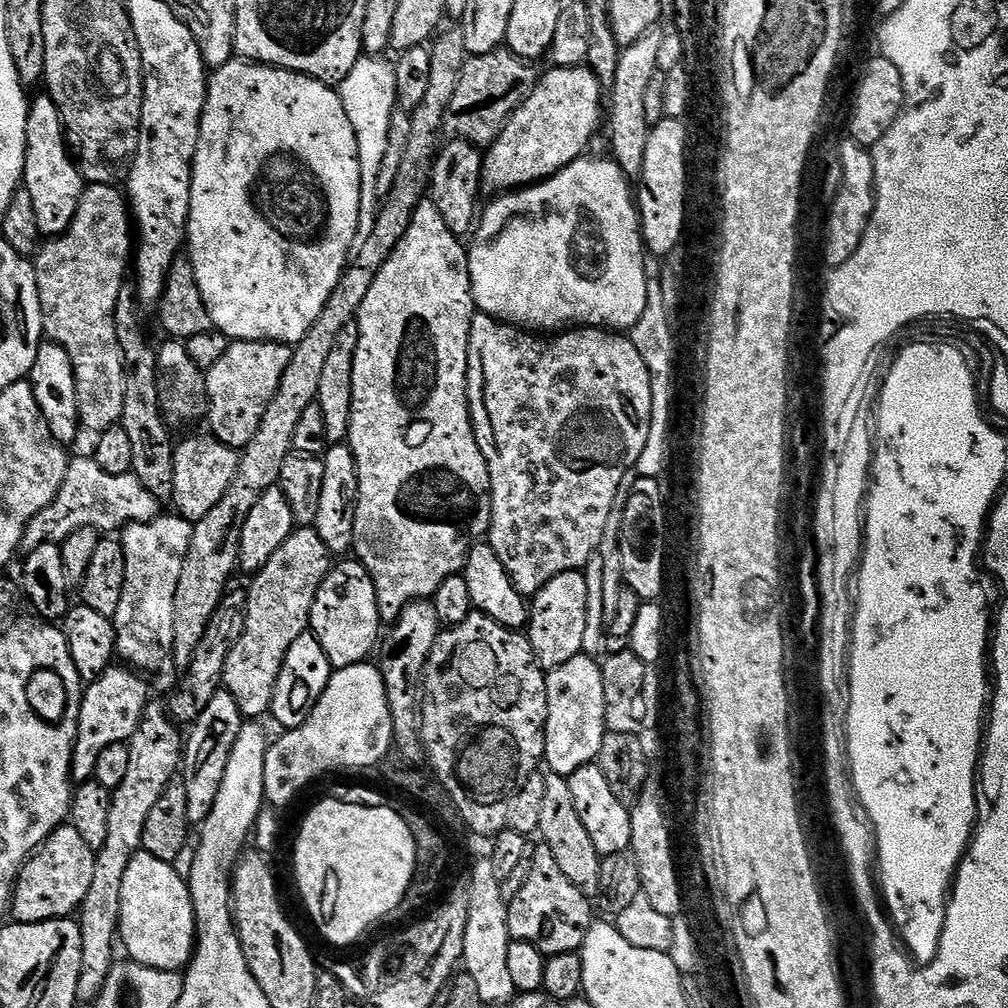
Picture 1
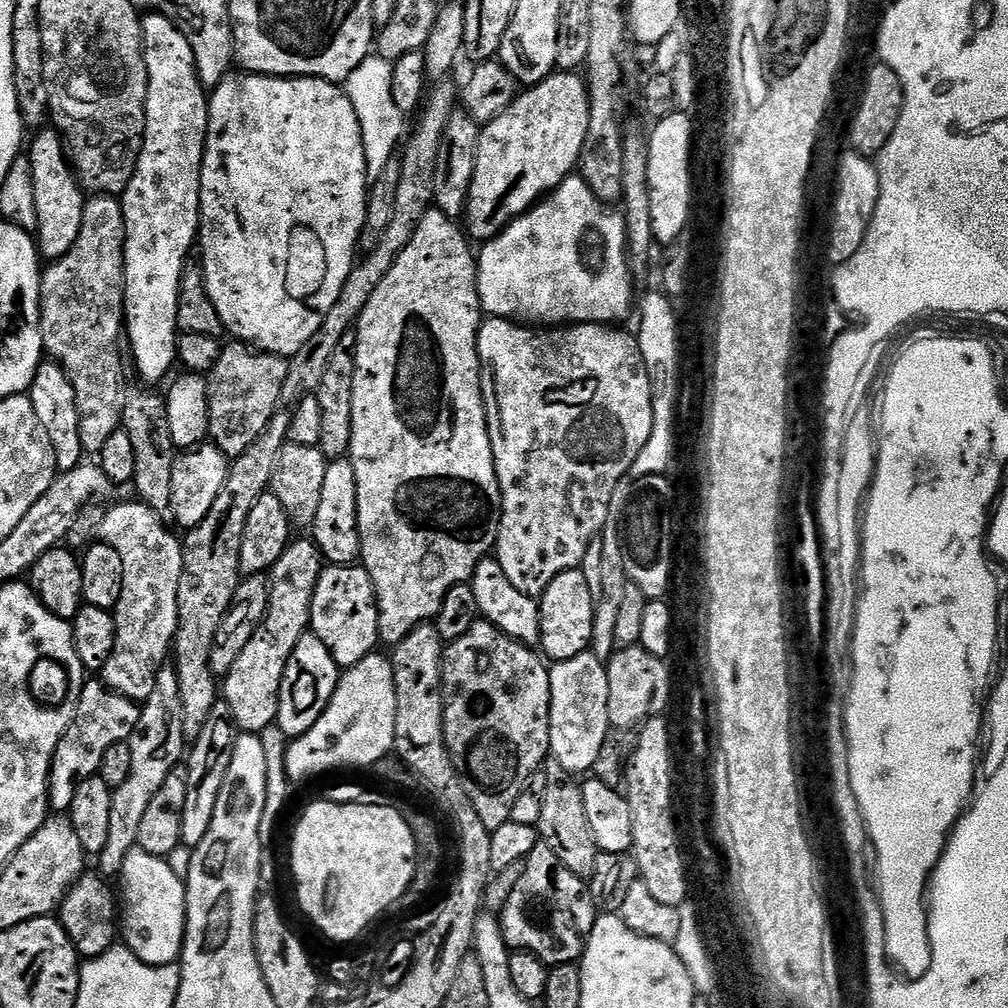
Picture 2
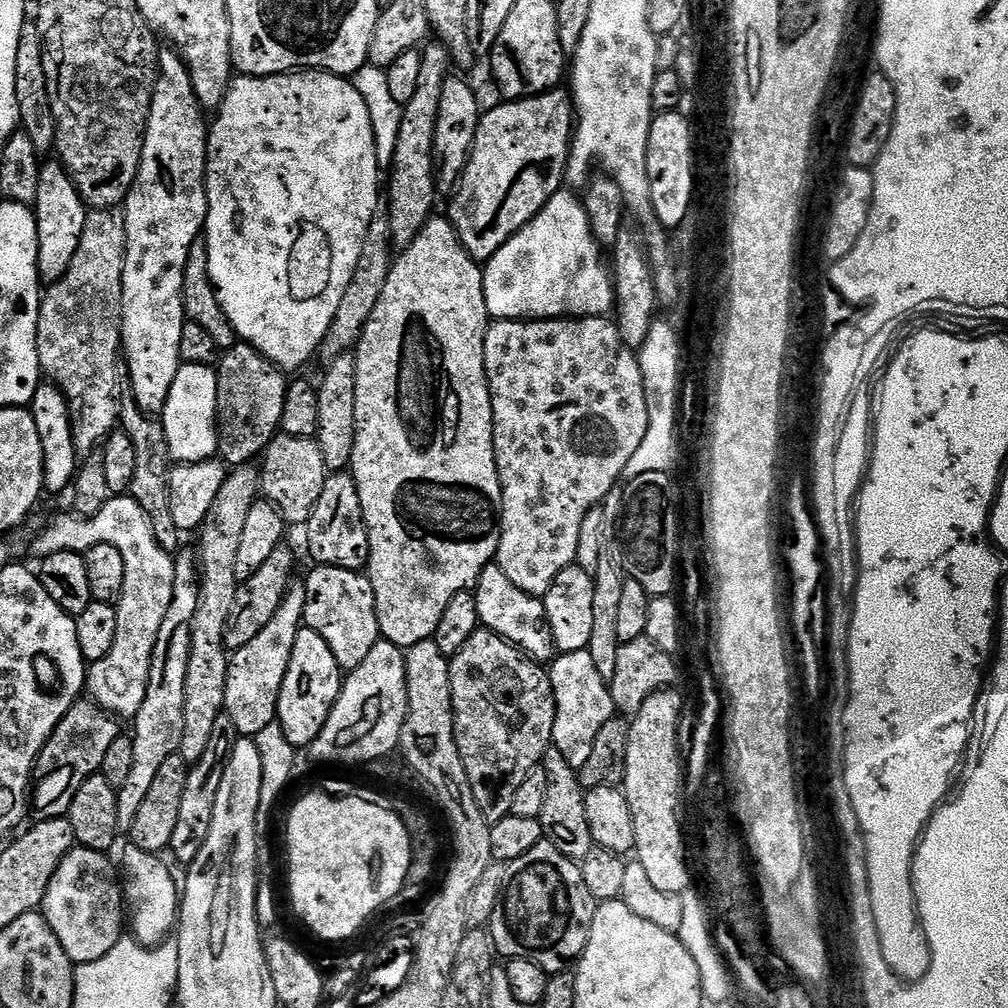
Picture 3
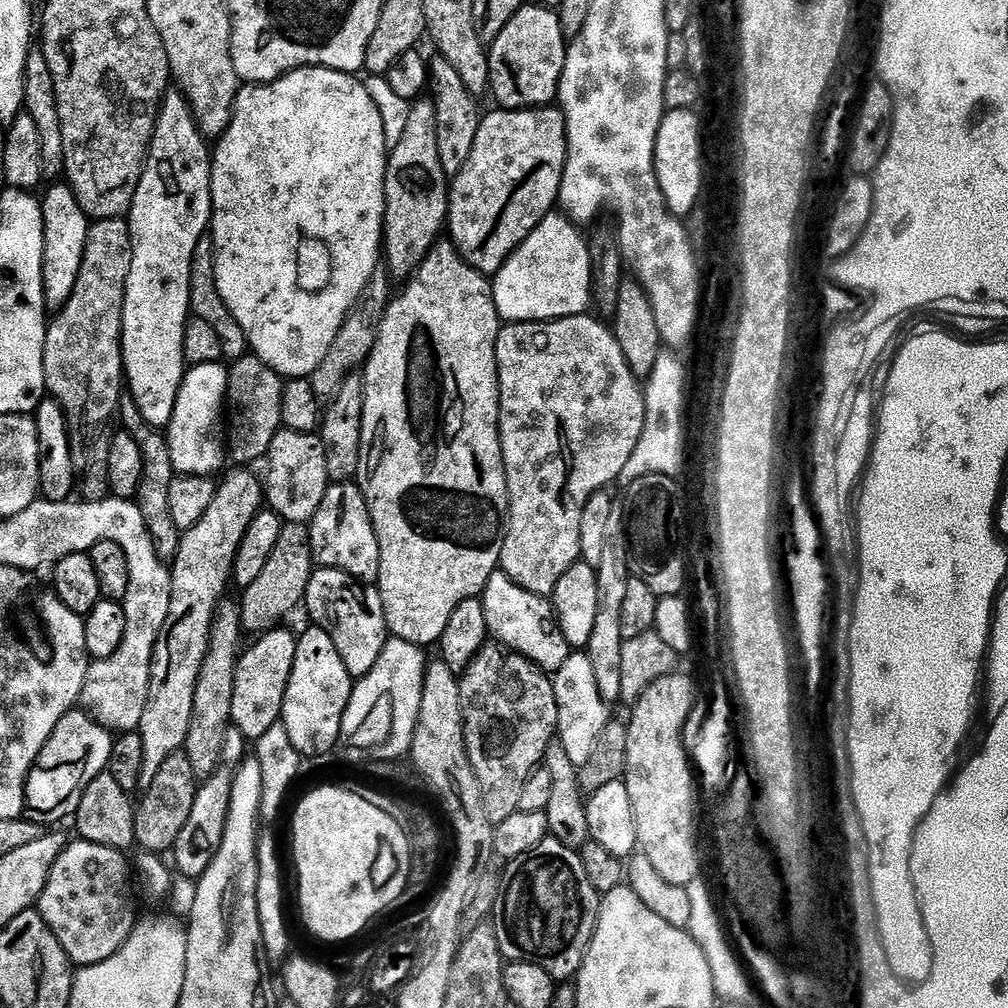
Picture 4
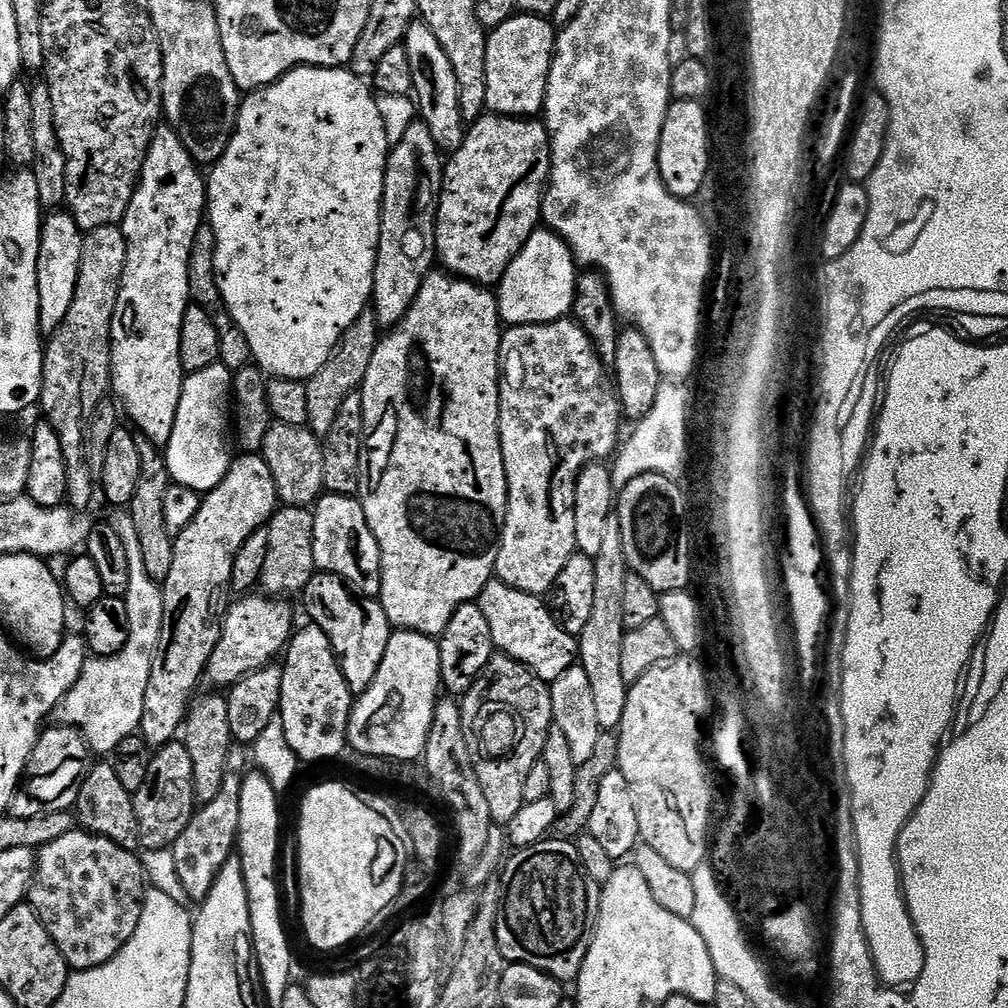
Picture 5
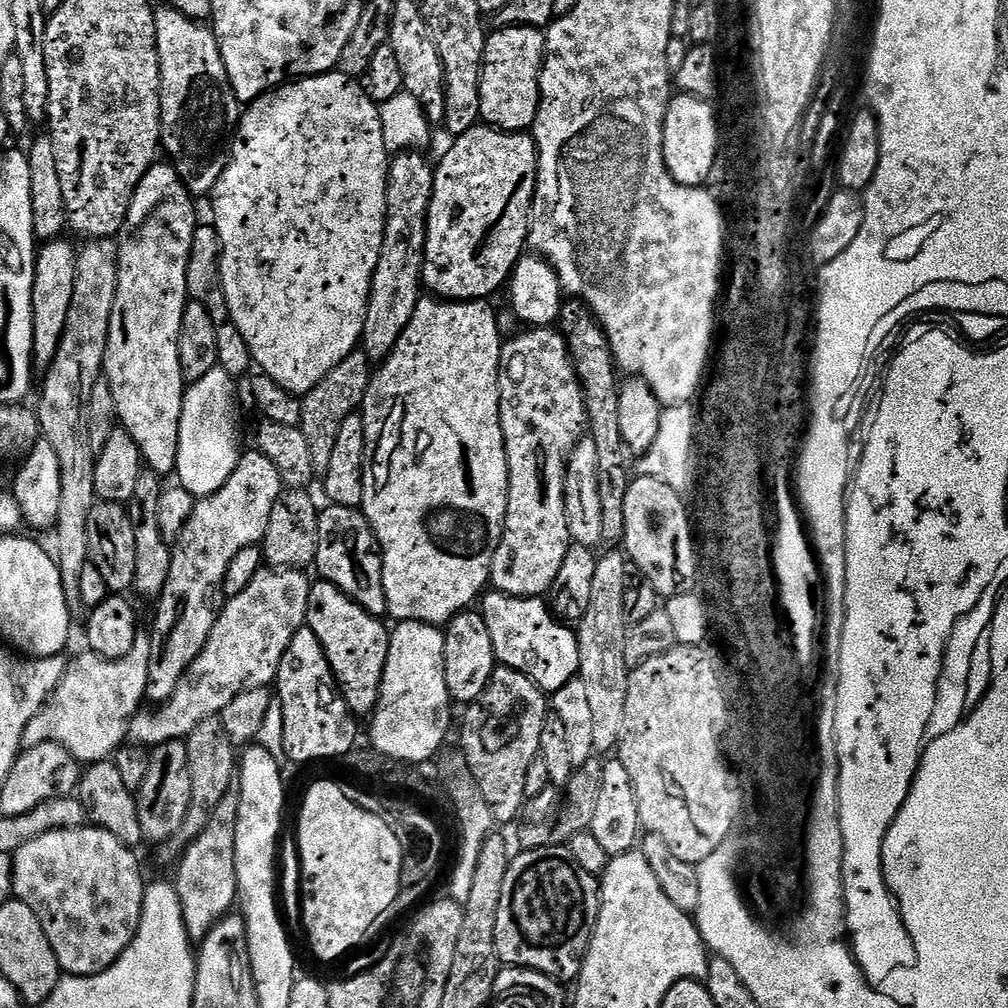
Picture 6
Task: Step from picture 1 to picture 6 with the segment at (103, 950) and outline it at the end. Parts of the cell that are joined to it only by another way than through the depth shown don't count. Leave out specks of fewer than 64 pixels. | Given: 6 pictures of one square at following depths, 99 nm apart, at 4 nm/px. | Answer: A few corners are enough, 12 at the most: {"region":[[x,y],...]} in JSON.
{"region":[[258,450],[197,499],[155,605],[144,695],[202,654],[234,554],[264,543],[282,485]]}

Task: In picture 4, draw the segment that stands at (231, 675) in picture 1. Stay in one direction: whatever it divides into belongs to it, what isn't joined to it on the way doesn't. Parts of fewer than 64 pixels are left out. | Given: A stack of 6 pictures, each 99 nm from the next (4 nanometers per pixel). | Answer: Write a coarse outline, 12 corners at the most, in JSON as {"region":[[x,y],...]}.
{"region":[[257,635],[234,670],[231,727],[281,723],[298,636]]}

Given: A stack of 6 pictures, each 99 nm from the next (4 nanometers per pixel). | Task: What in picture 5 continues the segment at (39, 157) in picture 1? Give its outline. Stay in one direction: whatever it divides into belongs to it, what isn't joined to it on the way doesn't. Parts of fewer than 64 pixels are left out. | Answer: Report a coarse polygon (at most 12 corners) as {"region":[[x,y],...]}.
{"region":[[67,210],[43,217],[38,326],[52,336],[78,286],[85,233]]}

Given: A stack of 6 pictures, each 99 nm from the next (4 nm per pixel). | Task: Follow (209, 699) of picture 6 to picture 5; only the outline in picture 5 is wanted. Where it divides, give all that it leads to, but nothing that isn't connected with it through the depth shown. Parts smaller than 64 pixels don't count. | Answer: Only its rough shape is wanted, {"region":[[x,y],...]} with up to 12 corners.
{"region":[[287,599],[225,611],[203,683],[227,690],[292,639]]}

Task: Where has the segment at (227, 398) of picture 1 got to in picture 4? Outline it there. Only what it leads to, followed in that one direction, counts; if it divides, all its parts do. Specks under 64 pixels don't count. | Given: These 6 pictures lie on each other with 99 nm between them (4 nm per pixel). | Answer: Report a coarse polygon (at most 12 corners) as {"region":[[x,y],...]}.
{"region":[[254,354],[231,361],[226,452],[263,461],[284,380]]}

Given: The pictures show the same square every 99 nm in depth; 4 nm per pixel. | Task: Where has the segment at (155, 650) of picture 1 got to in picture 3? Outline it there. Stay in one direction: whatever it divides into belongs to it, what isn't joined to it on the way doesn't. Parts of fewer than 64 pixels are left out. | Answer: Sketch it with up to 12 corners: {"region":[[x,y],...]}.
{"region":[[131,495],[98,514],[54,517],[36,558],[72,540],[122,554],[118,634],[91,661],[86,692],[131,721],[146,702],[176,562]]}

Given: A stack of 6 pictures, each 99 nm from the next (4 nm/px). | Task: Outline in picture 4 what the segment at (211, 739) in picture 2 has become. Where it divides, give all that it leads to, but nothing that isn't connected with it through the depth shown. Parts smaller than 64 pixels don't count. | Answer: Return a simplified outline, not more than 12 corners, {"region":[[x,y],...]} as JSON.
{"region":[[229,727],[220,764],[197,787],[170,860],[191,882],[214,862],[244,735]]}

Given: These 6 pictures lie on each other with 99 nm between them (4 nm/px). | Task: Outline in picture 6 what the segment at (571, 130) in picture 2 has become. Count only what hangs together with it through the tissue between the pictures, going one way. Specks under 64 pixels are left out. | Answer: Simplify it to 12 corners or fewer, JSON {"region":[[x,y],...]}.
{"region":[[477,126],[435,165],[423,287],[488,300],[528,244],[538,153]]}

